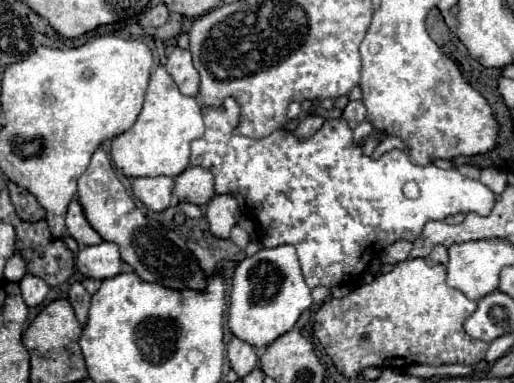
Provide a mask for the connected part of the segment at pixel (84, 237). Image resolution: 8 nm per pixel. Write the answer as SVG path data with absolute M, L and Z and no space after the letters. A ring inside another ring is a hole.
M74 198L68 206L68 216L66 216L66 228L68 234L80 244L80 246L90 246L90 244L100 244L104 242L102 236L90 226L90 222L84 216L84 210L78 202L78 198Z

